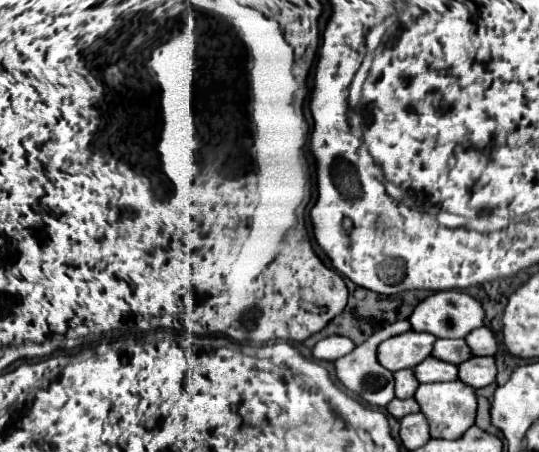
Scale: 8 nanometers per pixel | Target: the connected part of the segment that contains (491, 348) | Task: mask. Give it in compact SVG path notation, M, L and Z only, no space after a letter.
M478 327L466 335L466 345L470 347L472 355L494 355L496 353L496 339L488 327Z

